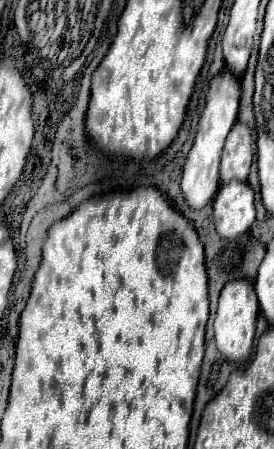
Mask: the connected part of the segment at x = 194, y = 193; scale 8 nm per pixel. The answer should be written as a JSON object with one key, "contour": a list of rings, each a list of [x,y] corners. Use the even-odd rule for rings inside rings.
{"contour":[[[222,70],[210,84],[210,90],[206,96],[206,108],[202,112],[192,150],[188,152],[188,158],[186,158],[186,164],[182,170],[182,194],[192,210],[202,210],[206,204],[212,202],[212,198],[218,192],[220,152],[222,152],[222,146],[224,146],[228,132],[236,124],[238,100],[240,100],[240,80],[234,78],[232,74],[228,74],[228,70]]]}

